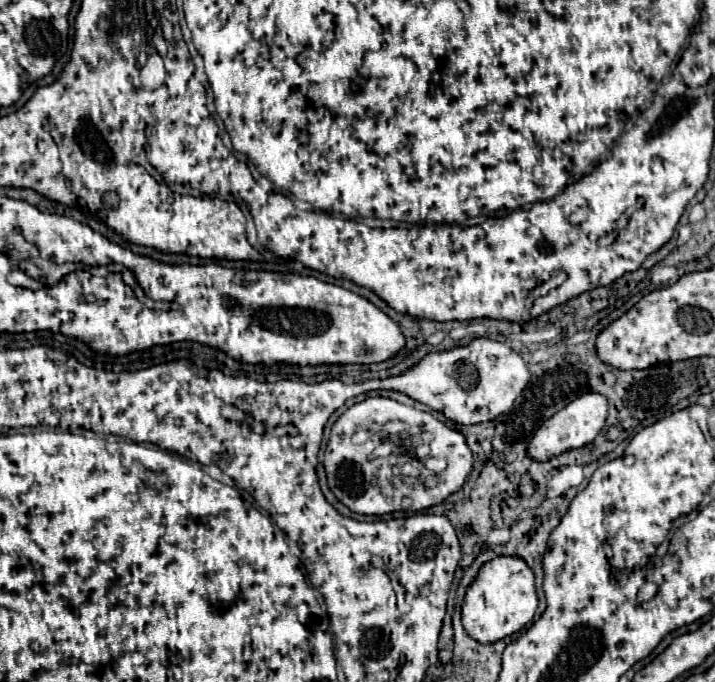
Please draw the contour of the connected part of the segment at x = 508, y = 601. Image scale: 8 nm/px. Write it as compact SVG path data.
M499 556L487 562L479 570L475 582L467 588L461 606L461 622L473 640L481 644L491 644L521 632L533 620L535 610L537 610L537 592L531 568L521 558Z

